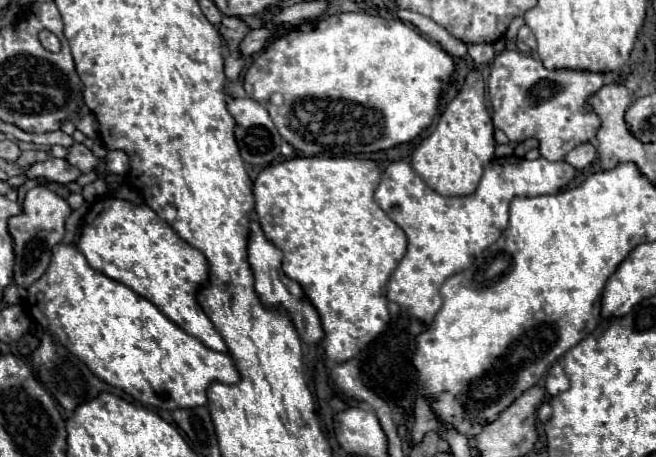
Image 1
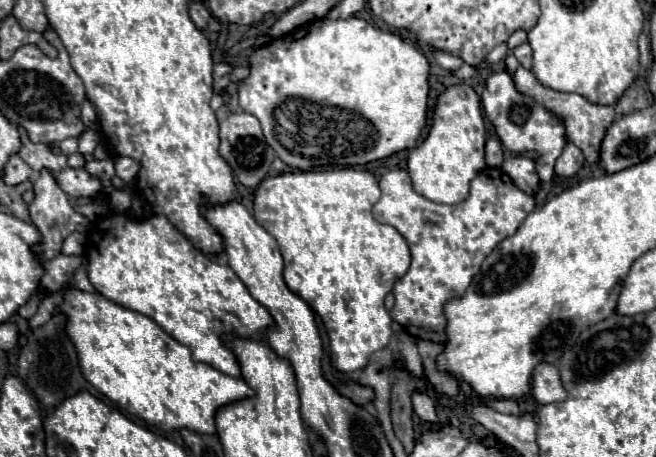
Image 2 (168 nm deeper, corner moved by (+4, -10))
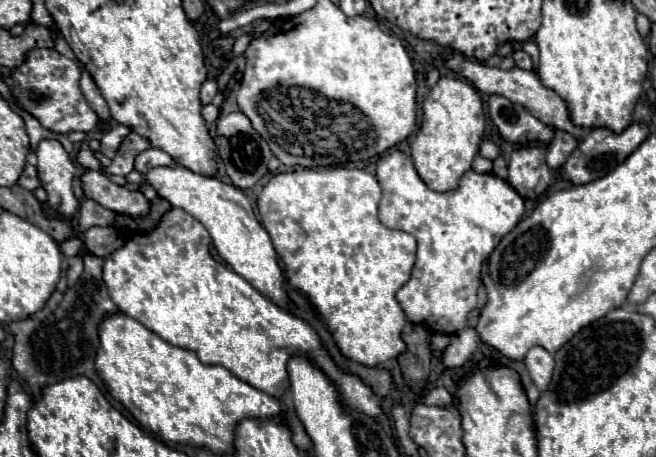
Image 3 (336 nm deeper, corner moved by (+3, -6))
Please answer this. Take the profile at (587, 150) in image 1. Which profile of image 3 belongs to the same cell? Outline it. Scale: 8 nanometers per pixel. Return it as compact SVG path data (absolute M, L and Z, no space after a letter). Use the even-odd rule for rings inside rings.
M555 130L555 138L547 148L547 166L553 170L561 170L567 158L571 156L571 152L577 148L577 144L579 142L571 134Z

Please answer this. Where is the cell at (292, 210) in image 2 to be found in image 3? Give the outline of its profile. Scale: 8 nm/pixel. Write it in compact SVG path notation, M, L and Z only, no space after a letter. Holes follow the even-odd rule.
M297 168L293 172L275 174L257 198L261 224L269 232L273 246L285 264L289 286L309 296L327 324L339 352L363 366L383 364L405 350L401 328L407 318L395 300L395 292L409 280L417 250L417 242L411 234L391 230L379 222L379 200L381 186L377 178L357 168Z

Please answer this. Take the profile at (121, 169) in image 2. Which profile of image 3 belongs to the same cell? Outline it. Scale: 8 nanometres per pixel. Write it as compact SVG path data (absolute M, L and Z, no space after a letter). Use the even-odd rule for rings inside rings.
M157 148L143 150L135 158L135 170L141 174L147 174L147 170L151 170L155 166L173 166L173 160L169 154L165 154L163 150L157 150Z

